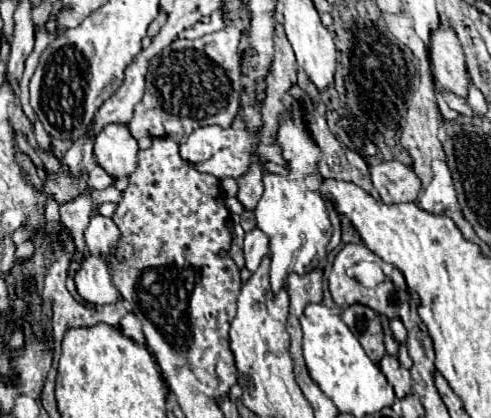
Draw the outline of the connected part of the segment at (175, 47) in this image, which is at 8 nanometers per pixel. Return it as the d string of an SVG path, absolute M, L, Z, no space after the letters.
M229 24L219 32L205 34L195 40L177 38L163 52L159 52L149 62L149 70L145 76L145 96L135 106L135 116L129 122L133 138L165 136L163 122L173 120L173 116L177 122L181 122L185 136L201 126L231 126L233 118L239 112L239 40L241 30Z

